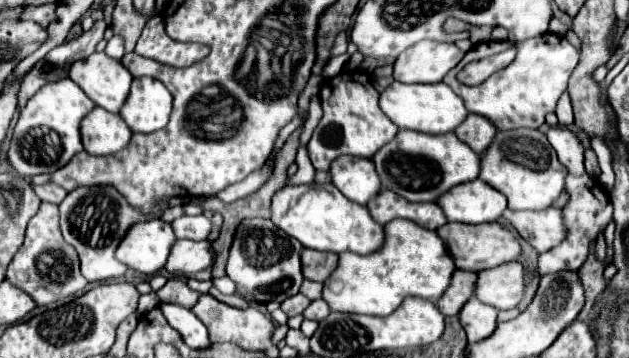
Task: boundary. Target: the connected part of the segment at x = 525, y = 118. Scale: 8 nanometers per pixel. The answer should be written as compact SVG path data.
M544 33L526 41L516 43L516 57L514 61L500 69L498 73L490 75L484 83L468 87L458 83L456 73L466 65L466 61L474 61L478 59L478 45L464 55L464 59L446 73L446 77L442 79L456 95L460 95L464 99L464 105L468 109L468 113L476 113L486 117L488 121L494 123L494 127L498 131L510 131L510 129L518 129L518 127L530 127L530 129L538 129L544 123L544 115L554 111L558 97L566 91L568 87L568 79L574 71L574 67L580 61L580 53L576 47L572 47L568 43L566 37L554 35L554 33Z

